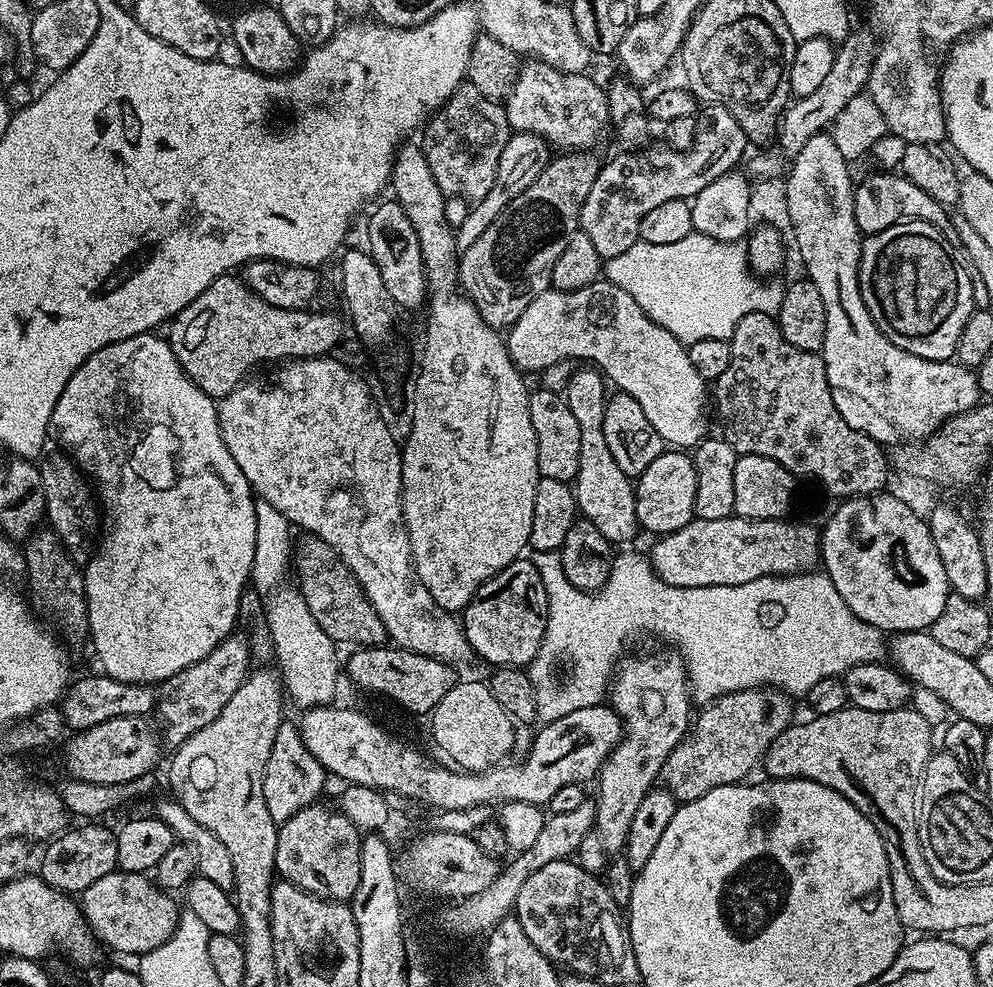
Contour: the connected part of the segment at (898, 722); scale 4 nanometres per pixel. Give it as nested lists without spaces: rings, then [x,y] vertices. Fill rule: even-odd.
[[[849,706],[834,714],[813,715],[811,719],[805,724],[799,724],[799,722],[789,724],[786,731],[778,734],[778,738],[774,738],[774,742],[768,747],[768,752],[762,761],[762,768],[768,771],[767,775],[773,780],[806,779],[818,782],[822,786],[830,786],[838,794],[854,802],[858,810],[862,810],[862,806],[866,804],[866,798],[872,796],[878,808],[882,808],[884,814],[892,820],[892,810],[886,810],[882,802],[888,800],[890,806],[898,804],[896,810],[900,812],[902,802],[896,802],[896,792],[906,788],[906,772],[914,770],[918,774],[918,770],[924,770],[929,756],[934,751],[933,725],[928,724],[926,718],[922,718],[922,714],[915,712],[911,706],[889,712],[871,712]]]

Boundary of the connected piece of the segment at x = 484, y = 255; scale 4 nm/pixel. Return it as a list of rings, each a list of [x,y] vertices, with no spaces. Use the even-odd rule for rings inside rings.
[[[585,150],[553,155],[546,170],[542,170],[542,174],[538,174],[538,178],[534,178],[534,182],[530,182],[530,186],[526,186],[526,190],[522,190],[522,194],[518,194],[518,198],[490,222],[490,226],[486,226],[486,234],[482,234],[474,246],[463,249],[458,260],[459,287],[491,328],[508,330],[530,302],[550,288],[554,262],[558,262],[562,250],[566,250],[566,242],[570,242],[579,229],[582,204],[600,172],[602,160],[596,154]]]

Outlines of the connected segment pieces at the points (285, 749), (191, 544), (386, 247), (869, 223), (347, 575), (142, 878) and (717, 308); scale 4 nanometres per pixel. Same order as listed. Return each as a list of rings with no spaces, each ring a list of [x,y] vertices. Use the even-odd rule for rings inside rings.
[[[281,723],[278,734],[274,734],[274,744],[270,746],[270,758],[266,758],[266,770],[262,778],[262,794],[266,798],[266,810],[277,825],[284,824],[298,810],[317,803],[321,799],[320,791],[324,788],[326,773],[324,767],[310,754],[295,723]]]
[[[142,332],[122,342],[114,342],[86,358],[78,370],[66,382],[66,390],[54,406],[50,425],[51,435],[61,449],[75,460],[85,476],[94,485],[95,495],[102,505],[102,535],[98,547],[92,553],[92,559],[83,565],[84,593],[88,603],[88,631],[90,641],[96,647],[96,656],[100,659],[103,675],[118,682],[131,684],[159,685],[186,666],[206,658],[214,646],[218,646],[226,637],[233,635],[236,615],[241,615],[240,599],[252,574],[254,562],[254,530],[256,529],[256,501],[252,488],[246,482],[246,474],[238,470],[238,462],[226,450],[222,430],[218,422],[217,401],[207,396],[182,370],[174,350],[163,335]]]
[[[395,198],[387,199],[381,199],[375,205],[377,208],[373,210],[372,217],[368,220],[366,251],[372,256],[375,265],[378,266],[383,283],[396,303],[397,309],[416,308],[420,304],[420,299],[422,299],[422,304],[430,288],[424,270],[422,246],[418,244],[418,234],[414,232],[414,226],[410,224],[410,218],[406,216],[406,210]],[[424,291],[426,291],[425,296]]]
[[[876,170],[873,176],[868,176],[861,184],[859,181],[855,185],[854,218],[858,230],[865,237],[878,234],[890,226],[899,224],[901,220],[930,222],[930,226],[937,228],[946,238],[956,235],[949,209],[934,198],[930,198],[930,194],[922,190],[922,186],[914,186],[914,182],[910,182],[904,175],[892,170]]]
[[[308,534],[303,538],[305,539],[304,553],[301,556],[299,553],[298,556],[298,564],[300,560],[300,585],[298,585],[298,591],[303,596],[306,606],[310,606],[310,614],[314,614],[314,622],[318,622],[318,626],[322,626],[322,630],[326,630],[328,637],[337,645],[383,645],[388,640],[386,626],[382,626],[382,618],[378,618],[374,606],[370,606],[362,586],[354,578],[354,574],[346,566],[346,562],[342,562],[342,558],[338,558],[338,554],[334,554],[334,550],[330,550],[330,546],[326,546],[326,542],[322,542],[317,536]]]
[[[115,871],[98,878],[79,897],[78,903],[85,920],[101,945],[109,944],[116,952],[139,958],[144,953],[162,946],[174,934],[180,923],[181,909],[171,900],[169,893],[143,872]]]
[[[694,231],[667,246],[637,242],[607,260],[602,272],[608,282],[626,290],[654,323],[665,327],[685,346],[702,342],[702,338],[731,341],[734,326],[746,314],[779,313],[785,290],[776,278],[767,282],[757,279],[748,266],[743,243],[715,240]]]

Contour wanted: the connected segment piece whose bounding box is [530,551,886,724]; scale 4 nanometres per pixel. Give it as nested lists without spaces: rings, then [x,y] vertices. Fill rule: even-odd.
[[[559,551],[555,552],[532,552],[530,559],[532,565],[542,574],[542,586],[546,586],[546,602],[548,603],[548,621],[544,637],[540,643],[538,654],[532,660],[530,665],[530,675],[532,685],[536,691],[536,720],[549,724],[566,714],[574,714],[574,710],[582,710],[586,706],[594,706],[601,703],[609,695],[610,685],[614,679],[617,664],[620,663],[625,655],[627,646],[631,640],[639,638],[643,632],[649,632],[652,636],[657,636],[660,640],[665,640],[665,645],[671,646],[679,651],[684,658],[684,664],[688,668],[688,683],[690,685],[690,695],[697,705],[707,706],[716,700],[719,696],[725,696],[731,692],[741,692],[751,688],[778,688],[781,692],[788,693],[793,698],[803,697],[814,686],[814,682],[822,682],[822,678],[831,676],[840,678],[844,673],[849,672],[855,664],[861,663],[860,648],[880,648],[883,649],[886,644],[885,633],[880,629],[862,622],[846,602],[834,590],[834,582],[830,582],[827,572],[823,570],[813,570],[810,572],[798,572],[795,576],[767,576],[766,578],[754,578],[754,582],[742,582],[742,586],[694,586],[693,588],[683,588],[682,586],[670,586],[656,577],[656,572],[652,568],[651,559],[647,555],[639,556],[636,552],[624,552],[615,557],[612,561],[610,578],[606,581],[597,592],[583,592],[582,589],[576,588],[566,578],[562,570]],[[556,660],[565,660],[568,663],[568,677],[559,684],[556,681]]]

